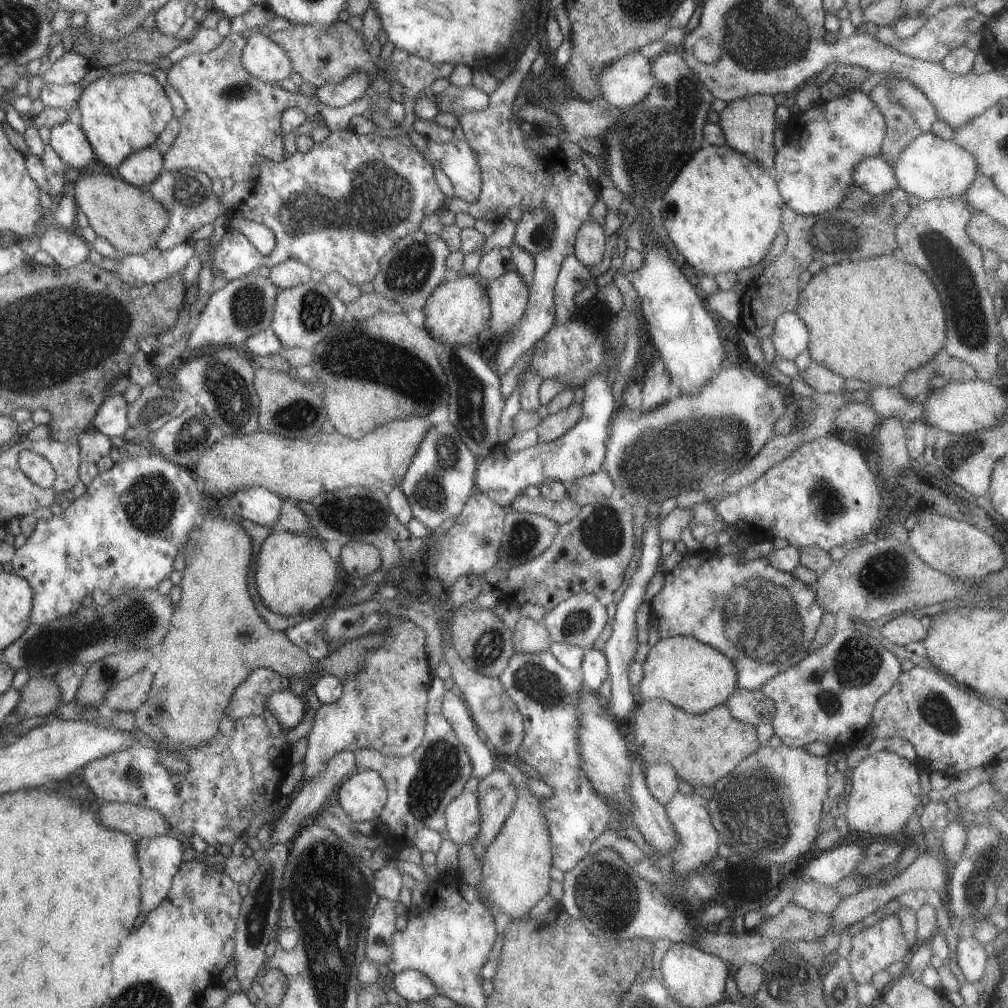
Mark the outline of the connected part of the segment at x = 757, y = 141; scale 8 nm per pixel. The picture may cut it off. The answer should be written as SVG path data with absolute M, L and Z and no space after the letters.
M756 93L755 95L748 95L741 99L729 102L722 110L720 121L725 134L725 142L730 148L741 152L743 155L749 155L756 159L760 164L771 170L773 166L773 158L776 150L773 145L774 140L774 112L776 110L776 102L772 95L763 95Z

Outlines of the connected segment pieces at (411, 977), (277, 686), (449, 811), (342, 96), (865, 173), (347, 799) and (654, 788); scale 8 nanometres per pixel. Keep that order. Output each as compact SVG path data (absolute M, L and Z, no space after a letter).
M403 970L393 977L393 988L408 1001L422 1002L438 995L430 978L417 970Z
M266 667L255 668L232 693L225 714L233 721L267 715L269 696L288 688L289 680L285 676Z
M464 790L448 804L444 814L443 836L451 840L454 849L466 843L472 844L481 827L478 795Z
M356 72L342 82L325 84L319 89L314 90L313 93L326 106L332 108L343 107L368 93L368 90L363 87L368 86L370 82L372 80L366 73Z
M881 156L864 157L853 172L853 181L873 196L885 195L899 186L892 165Z
M363 768L355 770L334 795L355 824L364 820L376 822L387 801L383 778L376 771Z
M644 764L644 774L650 794L663 805L678 792L679 778L669 764Z

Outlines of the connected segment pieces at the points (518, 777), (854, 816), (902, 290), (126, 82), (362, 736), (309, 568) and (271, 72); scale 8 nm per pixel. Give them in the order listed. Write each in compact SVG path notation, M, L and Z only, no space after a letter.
M498 758L500 769L517 786L518 794L516 804L501 826L495 839L485 848L481 860L482 878L480 894L487 902L486 909L494 916L506 914L511 920L524 917L544 898L549 891L550 868L553 864L551 844L547 826L543 821L543 814L539 807L539 798L530 794L526 787L527 778L522 774L511 759Z
M880 751L868 755L849 772L847 792L840 803L845 809L845 820L850 830L882 840L902 831L922 802L917 765L899 754Z
M898 254L880 255L858 260L848 259L827 266L821 272L818 272L816 276L811 276L808 283L801 286L798 298L798 304L794 312L807 326L809 336L807 349L810 353L811 360L839 374L843 379L852 378L852 380L858 379L862 380L862 382L872 382L872 384L884 385L885 387L896 387L911 370L932 360L933 356L936 356L945 346L947 324L939 292L936 290L934 284L932 284L928 274L924 272L924 269L906 262L903 258L899 257Z
M125 72L106 75L89 84L82 93L78 109L81 126L95 158L110 169L128 155L152 147L173 119L173 106L154 75Z
M394 618L385 632L385 643L366 655L365 664L358 674L343 682L340 698L333 703L324 703L316 712L314 723L308 733L307 750L301 764L302 783L323 774L327 762L342 751L367 748L383 755L405 757L412 754L422 742L426 724L427 694L432 675L426 655L426 634L420 626L407 618Z
M272 531L256 555L254 582L268 610L285 617L305 615L321 606L336 582L338 563L316 536Z
M258 32L246 35L241 61L248 74L267 83L280 82L293 72L286 51Z

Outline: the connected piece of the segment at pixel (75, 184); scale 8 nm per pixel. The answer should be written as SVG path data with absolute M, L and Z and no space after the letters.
M80 174L80 178L71 178L69 191L72 193L77 204L77 212L84 212L98 237L105 238L116 250L124 255L139 255L152 249L157 243L157 238L168 226L169 214L167 208L153 199L145 188L137 187L120 180L118 176L109 174Z

